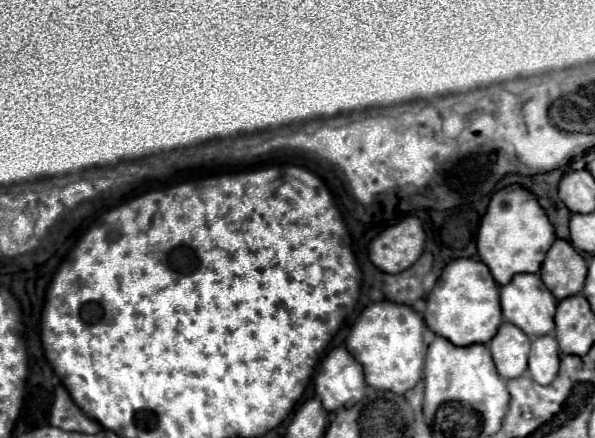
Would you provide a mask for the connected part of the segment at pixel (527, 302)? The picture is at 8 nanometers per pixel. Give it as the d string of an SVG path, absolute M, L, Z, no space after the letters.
M517 274L511 280L511 284L501 286L503 320L509 320L511 324L517 324L517 328L521 328L527 336L543 336L543 334L553 332L553 328L555 328L555 324L553 324L555 306L557 306L557 300L545 288L539 274Z

